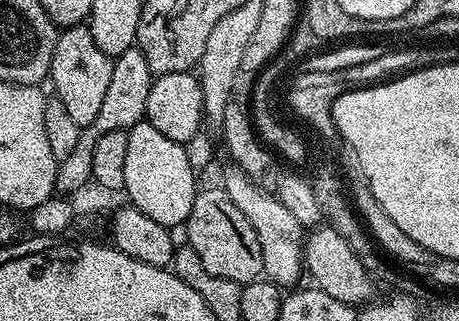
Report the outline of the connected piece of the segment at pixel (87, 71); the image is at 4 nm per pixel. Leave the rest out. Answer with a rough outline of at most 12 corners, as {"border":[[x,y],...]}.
{"border":[[88,25],[58,34],[48,82],[81,128],[111,86],[113,59]]}

